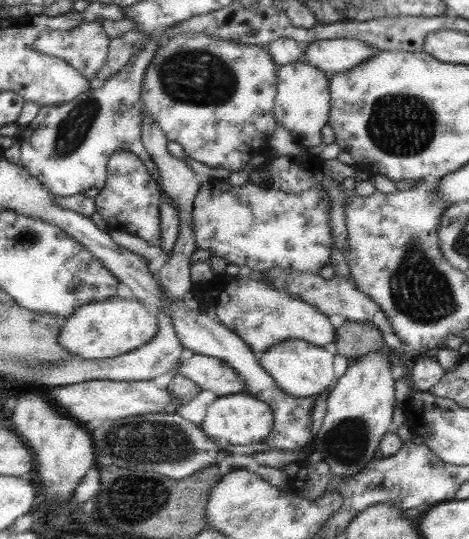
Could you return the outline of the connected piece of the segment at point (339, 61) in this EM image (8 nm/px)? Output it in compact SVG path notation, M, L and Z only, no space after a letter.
M318 40L302 48L302 60L320 72L328 76L328 80L334 74L346 72L350 68L358 68L358 64L364 64L368 58L372 58L376 52L370 50L368 44L360 40Z

